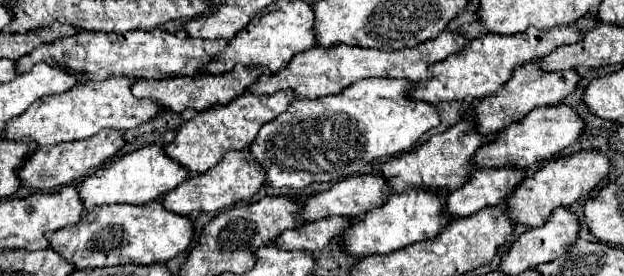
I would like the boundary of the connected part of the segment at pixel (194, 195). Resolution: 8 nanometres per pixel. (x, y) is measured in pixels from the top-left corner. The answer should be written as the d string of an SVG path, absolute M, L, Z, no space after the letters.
M248 149L244 151L228 151L222 161L208 169L206 173L192 175L192 179L184 181L180 187L162 197L162 205L178 215L194 215L194 213L220 213L240 201L250 201L260 187L266 183L266 169L260 167L252 159Z

